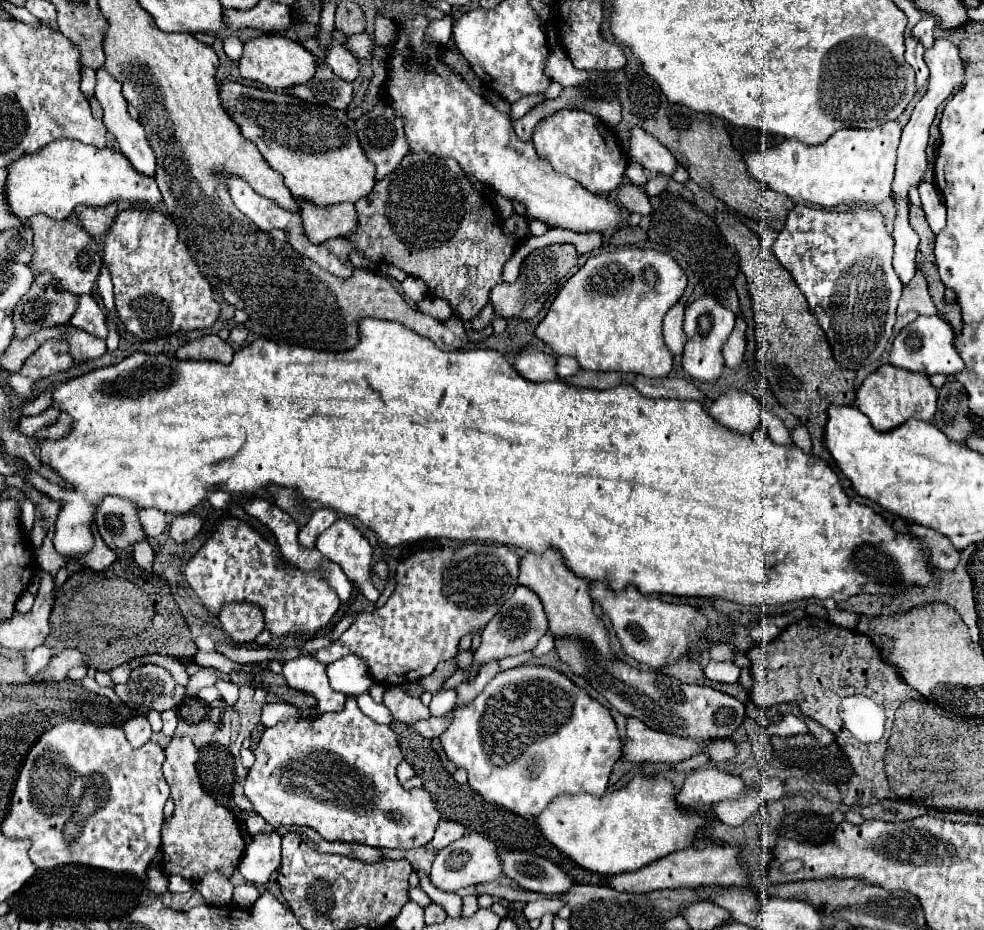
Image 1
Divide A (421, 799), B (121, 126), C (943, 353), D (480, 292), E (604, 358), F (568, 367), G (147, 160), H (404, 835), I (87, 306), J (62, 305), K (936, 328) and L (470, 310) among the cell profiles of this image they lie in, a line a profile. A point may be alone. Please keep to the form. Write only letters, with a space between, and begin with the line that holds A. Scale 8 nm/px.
A H
B G
C K
D L
E
F
I
J

